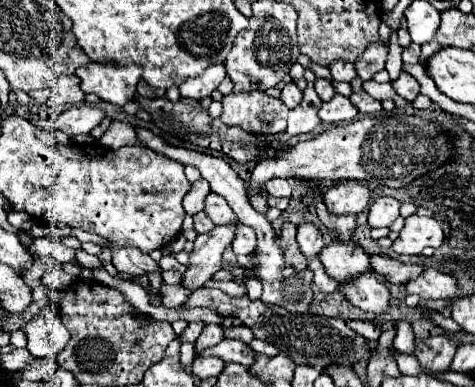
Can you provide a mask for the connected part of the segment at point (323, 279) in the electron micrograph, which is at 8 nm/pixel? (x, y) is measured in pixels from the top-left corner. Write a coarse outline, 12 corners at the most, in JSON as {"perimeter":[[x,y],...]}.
{"perimeter":[[319,259],[309,263],[313,281],[321,291],[333,293],[339,283],[327,275]]}

